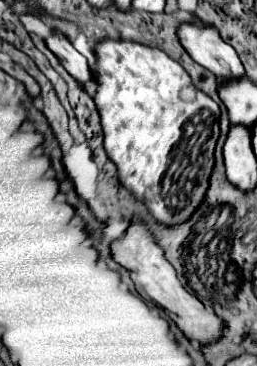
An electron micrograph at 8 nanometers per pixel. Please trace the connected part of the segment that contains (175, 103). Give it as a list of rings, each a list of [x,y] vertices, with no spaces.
[[[101,39],[95,45],[95,93],[93,101],[103,121],[105,149],[119,169],[121,183],[135,193],[159,221],[171,221],[173,213],[159,201],[159,181],[171,163],[171,149],[183,135],[183,125],[203,107],[219,113],[219,107],[195,89],[187,71],[161,49],[131,41]]]

